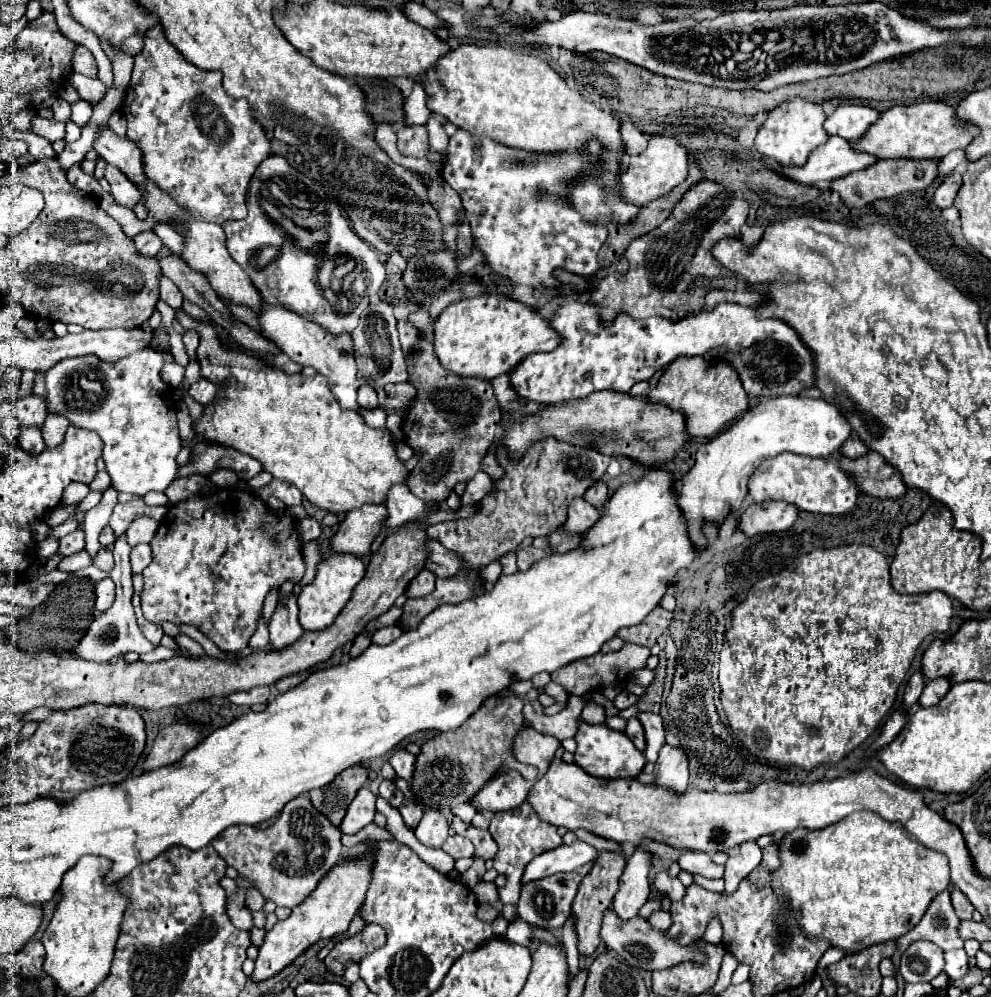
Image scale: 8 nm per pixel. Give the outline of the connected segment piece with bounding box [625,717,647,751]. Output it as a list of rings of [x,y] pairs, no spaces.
[[[631,717],[631,719],[629,719],[625,733],[629,735],[629,739],[635,743],[635,747],[637,747],[639,751],[645,751],[645,745],[647,745],[647,743],[645,743],[645,731],[643,731],[643,725],[641,725],[641,721],[639,721],[637,717]]]

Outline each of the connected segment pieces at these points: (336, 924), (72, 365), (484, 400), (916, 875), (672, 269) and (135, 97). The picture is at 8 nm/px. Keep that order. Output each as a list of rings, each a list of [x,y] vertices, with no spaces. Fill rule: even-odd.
[[[369,845],[363,853],[341,859],[331,871],[327,871],[327,875],[319,881],[315,891],[299,907],[295,907],[285,921],[277,921],[277,925],[265,935],[265,941],[259,947],[259,957],[255,961],[255,971],[251,975],[253,981],[263,981],[273,977],[283,967],[287,967],[295,957],[299,957],[309,945],[321,939],[331,939],[349,927],[351,919],[361,909],[367,887],[371,883],[375,853],[377,849]]]
[[[147,347],[145,351],[137,351],[141,357],[127,357],[121,361],[105,363],[101,359],[95,359],[95,355],[87,357],[75,357],[75,359],[63,359],[49,371],[45,371],[45,387],[47,387],[47,413],[59,413],[67,417],[69,425],[83,427],[89,431],[97,431],[99,437],[105,443],[103,461],[107,467],[107,473],[111,475],[111,485],[121,493],[133,493],[133,495],[145,495],[149,491],[165,491],[179,473],[177,455],[181,451],[181,437],[177,429],[177,409],[175,401],[171,399],[169,385],[161,379],[161,367],[165,365],[165,351]],[[79,377],[87,377],[91,381],[103,383],[103,393],[99,399],[95,395],[87,395],[79,389]]]
[[[427,339],[421,341],[419,349],[419,357],[407,359],[409,381],[417,387],[419,401],[409,407],[407,419],[403,421],[403,433],[405,441],[415,451],[421,451],[423,457],[411,471],[407,487],[427,505],[443,509],[451,489],[459,481],[467,481],[481,471],[481,461],[499,435],[501,407],[489,381],[451,375],[451,371],[441,367]]]
[[[859,811],[825,829],[795,829],[779,841],[781,867],[773,873],[773,891],[799,911],[805,935],[829,941],[845,953],[857,953],[875,943],[899,939],[923,919],[931,899],[949,887],[949,861],[943,853],[923,847],[901,823],[883,821],[871,811]]]
[[[699,181],[675,205],[665,223],[647,235],[631,241],[625,251],[629,261],[627,275],[609,275],[601,279],[591,293],[591,303],[601,307],[603,321],[613,321],[619,311],[635,319],[661,315],[667,319],[681,319],[705,307],[701,289],[691,289],[695,277],[719,277],[723,265],[711,255],[715,243],[723,239],[739,239],[739,229],[747,219],[747,201],[727,191],[719,183]]]
[[[153,27],[151,31],[145,33],[145,47],[139,55],[135,55],[135,67],[133,67],[133,79],[129,83],[127,95],[125,95],[125,105],[123,105],[123,115],[127,119],[127,137],[143,151],[143,161],[145,161],[145,173],[149,179],[153,179],[159,187],[169,191],[173,199],[177,199],[179,205],[189,207],[191,215],[199,215],[205,221],[215,221],[215,223],[225,223],[227,219],[245,219],[247,217],[247,207],[245,207],[245,193],[251,181],[251,175],[255,173],[257,165],[271,153],[271,143],[265,135],[263,125],[255,119],[251,105],[245,99],[233,99],[227,95],[227,91],[221,85],[221,73],[207,73],[183,59],[183,55],[167,41],[163,27]]]

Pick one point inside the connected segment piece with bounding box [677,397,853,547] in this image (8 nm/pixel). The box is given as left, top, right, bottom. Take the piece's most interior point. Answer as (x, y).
(717, 484)

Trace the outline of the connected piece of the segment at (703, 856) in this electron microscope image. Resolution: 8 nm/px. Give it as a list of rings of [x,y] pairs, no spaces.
[[[687,851],[678,859],[681,870],[693,873],[693,869],[697,873],[701,873],[707,879],[721,879],[723,877],[723,865],[713,863],[709,853],[701,853],[701,851]]]

